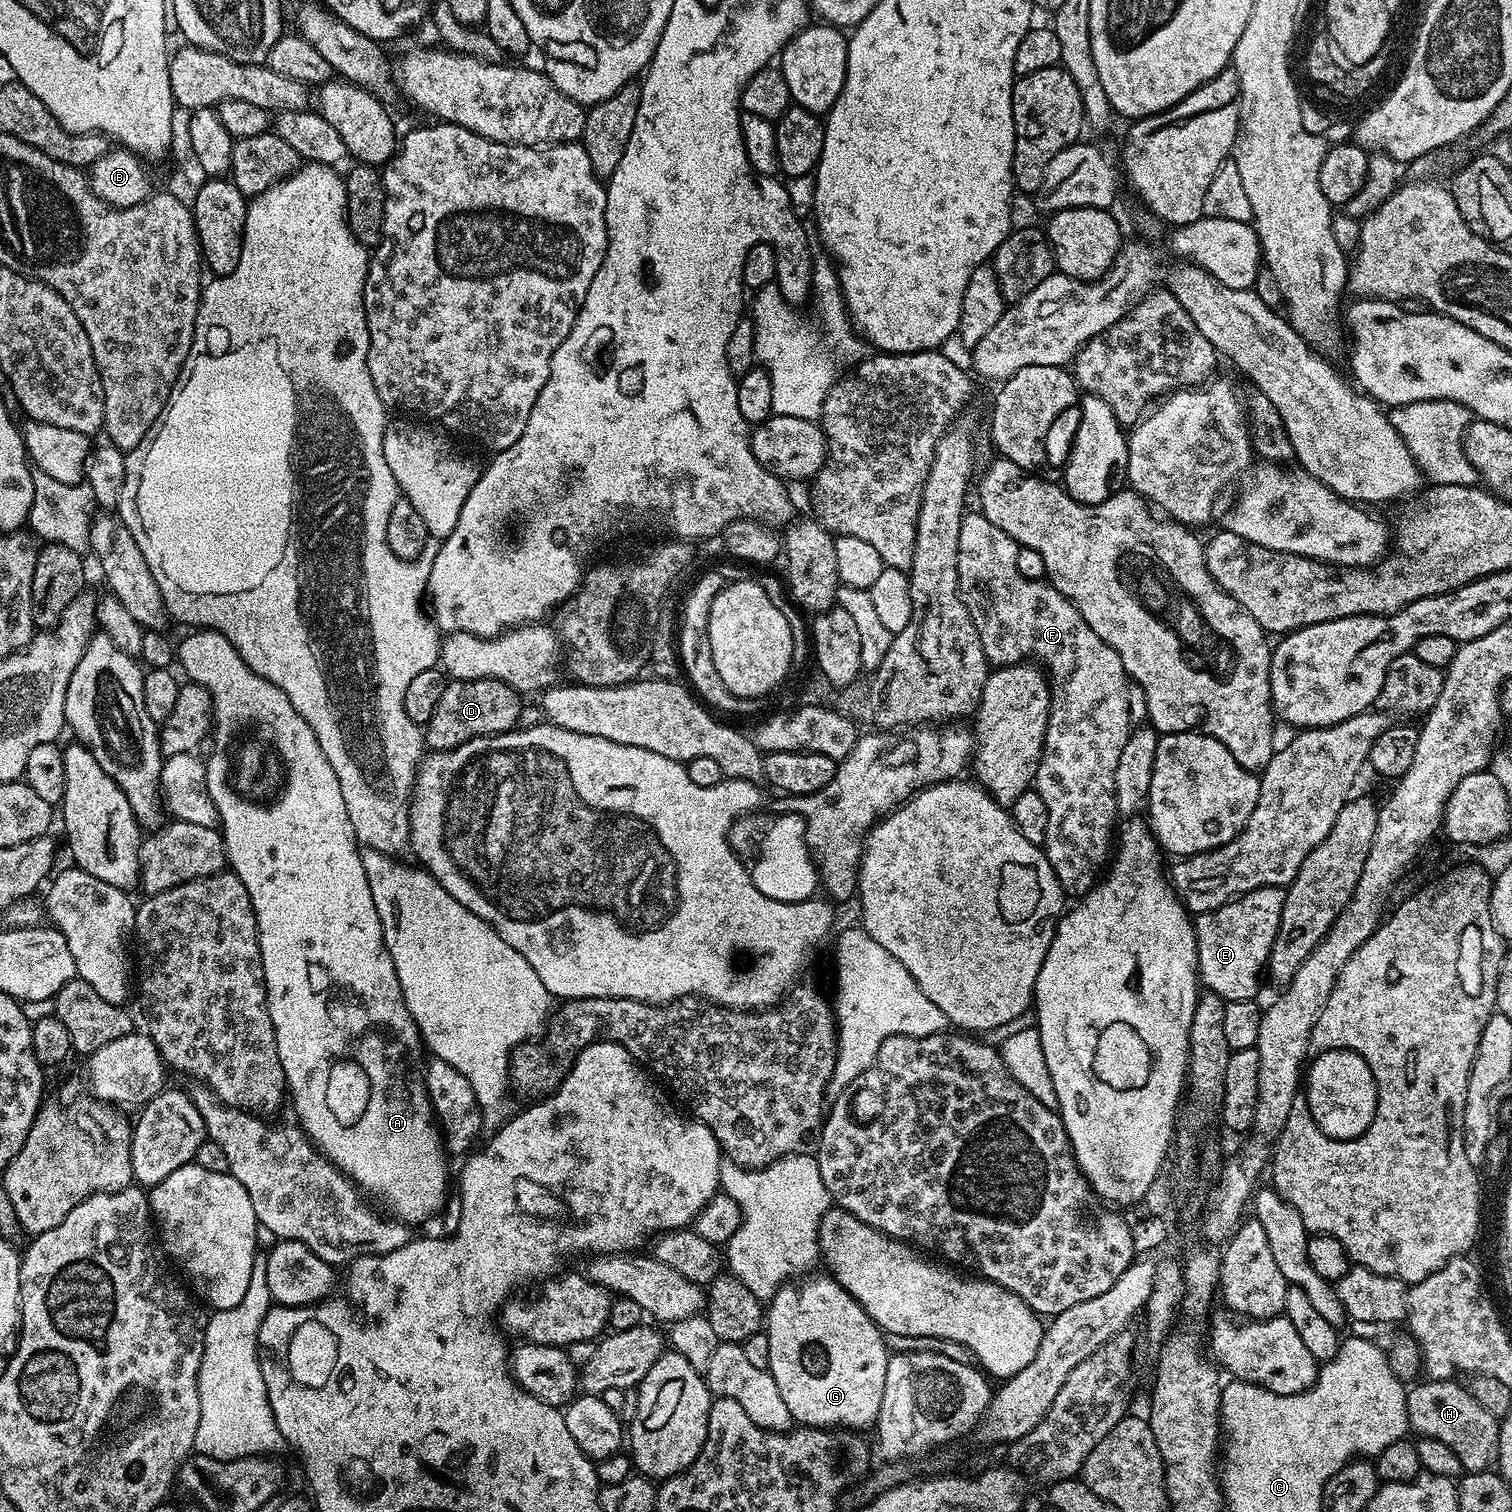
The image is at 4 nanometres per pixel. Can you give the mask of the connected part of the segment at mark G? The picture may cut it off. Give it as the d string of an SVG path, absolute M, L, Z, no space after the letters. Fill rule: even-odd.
M831 1274L824 1276L809 1275L799 1282L789 1282L776 1291L772 1297L768 1308L768 1320L766 1316L766 1331L768 1341L770 1342L770 1362L768 1371L771 1372L774 1382L778 1382L778 1390L782 1393L782 1399L785 1400L786 1406L790 1409L793 1421L797 1425L807 1426L810 1428L842 1428L845 1430L864 1430L864 1427L875 1425L876 1415L880 1413L882 1406L882 1394L886 1386L886 1366L890 1349L886 1343L885 1333L872 1321L859 1302L836 1281Z

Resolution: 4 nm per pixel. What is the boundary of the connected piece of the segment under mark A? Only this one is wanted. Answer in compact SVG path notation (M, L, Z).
M192 630L189 633L189 636L178 644L178 664L184 667L184 672L188 675L185 677L191 683L202 686L212 696L212 749L204 760L206 790L220 815L218 828L224 837L227 867L235 872L242 886L246 886L250 894L258 930L264 985L268 991L270 1022L276 1031L278 1058L282 1062L290 1104L292 1100L297 1114L300 1115L298 1124L304 1135L335 1168L340 1169L365 1197L373 1201L381 1200L385 1204L383 1207L395 1219L415 1226L430 1219L443 1206L444 1199L448 1196L448 1164L444 1161L446 1145L434 1119L428 1087L424 1084L421 1069L412 1065L412 1059L420 1050L422 1052L420 1031L402 998L402 986L398 982L394 962L384 945L384 931L378 918L378 906L374 906L374 894L370 894L370 882L366 882L366 870L362 866L362 848L356 842L354 826L350 826L350 814L346 814L346 802L342 799L342 789L338 786L338 777L334 775L334 766L326 762L326 754L322 754L322 746L318 746L314 730L310 730L306 718L302 718L302 714L298 714L298 710L290 706L290 698L282 694L282 690L273 680L254 674L254 670L246 666L238 650L234 650L232 643L221 632Z

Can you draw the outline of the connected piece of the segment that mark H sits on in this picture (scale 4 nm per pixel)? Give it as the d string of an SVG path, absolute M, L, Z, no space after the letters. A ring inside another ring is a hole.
M1425 1379L1425 1384L1413 1383L1407 1389L1409 1429L1417 1437L1429 1436L1438 1438L1458 1458L1461 1469L1465 1473L1486 1472L1497 1463L1498 1434L1500 1433L1500 1420L1490 1410L1482 1410L1478 1402L1472 1397L1471 1391L1455 1379L1433 1380Z

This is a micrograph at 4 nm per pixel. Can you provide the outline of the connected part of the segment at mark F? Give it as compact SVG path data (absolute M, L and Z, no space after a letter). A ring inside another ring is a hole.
M976 510L965 515L962 530L958 530L958 586L962 602L966 610L970 610L974 630L978 630L978 638L982 638L982 650L989 665L1035 661L1047 675L1052 689L1052 709L1034 781L1034 791L1042 794L1048 811L1042 847L1065 894L1082 897L1096 887L1110 860L1108 839L1111 836L1113 839L1112 822L1118 818L1114 772L1118 770L1118 758L1122 758L1122 750L1134 728L1128 701L1128 672L1122 666L1122 658L1086 626L1086 618L1078 614L1057 588L1043 579L1027 580L1018 572L1018 545L1014 538L998 530L994 522Z

